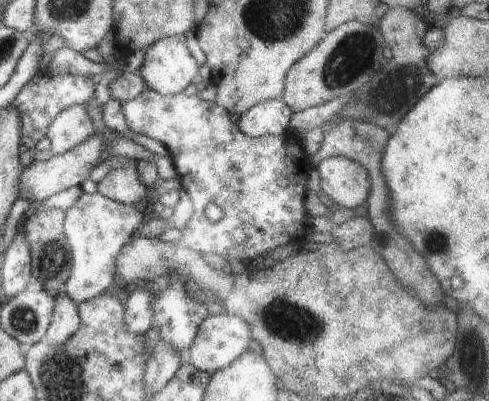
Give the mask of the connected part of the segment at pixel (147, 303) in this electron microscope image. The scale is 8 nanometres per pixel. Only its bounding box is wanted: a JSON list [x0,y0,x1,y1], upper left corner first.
[124,289,154,335]

